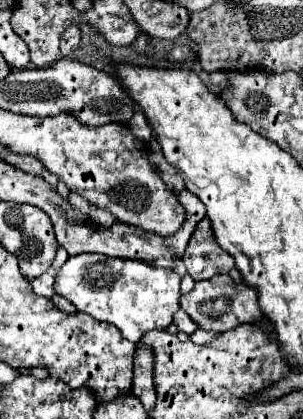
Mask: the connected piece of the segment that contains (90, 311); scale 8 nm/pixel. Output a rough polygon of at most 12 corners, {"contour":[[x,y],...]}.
{"contour":[[99,253],[67,257],[55,293],[139,343],[169,327],[181,277]]}

